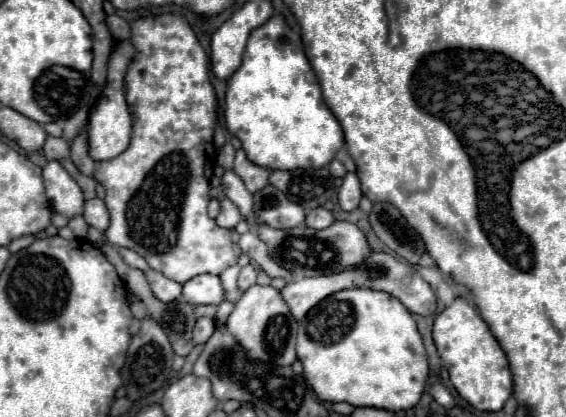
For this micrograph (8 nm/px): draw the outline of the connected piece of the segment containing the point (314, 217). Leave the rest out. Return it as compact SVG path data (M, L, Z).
M319 206L319 208L313 208L309 214L307 214L307 220L305 220L305 224L309 226L309 228L315 228L315 230L321 230L321 228L327 228L327 226L331 226L333 224L333 214L327 210L327 208L323 208L323 206Z

